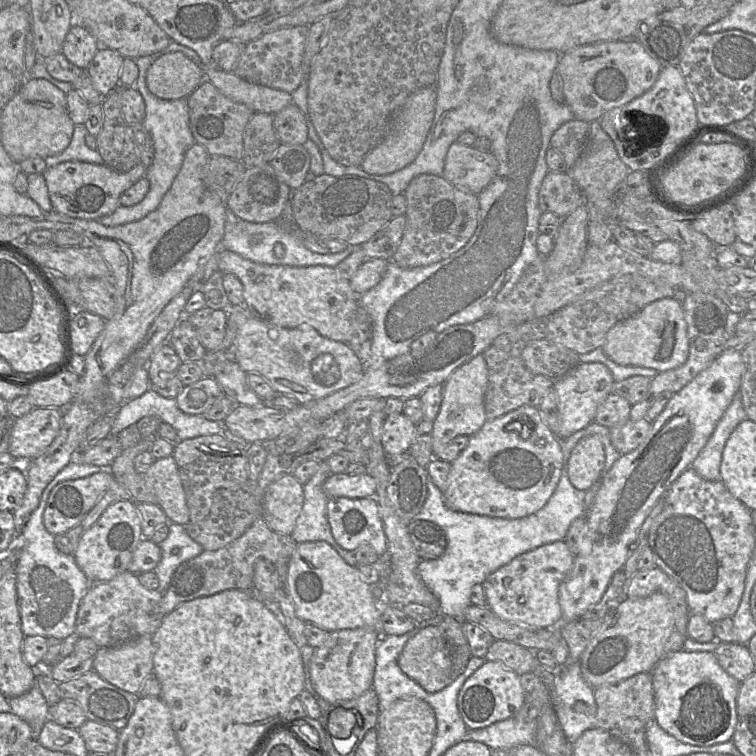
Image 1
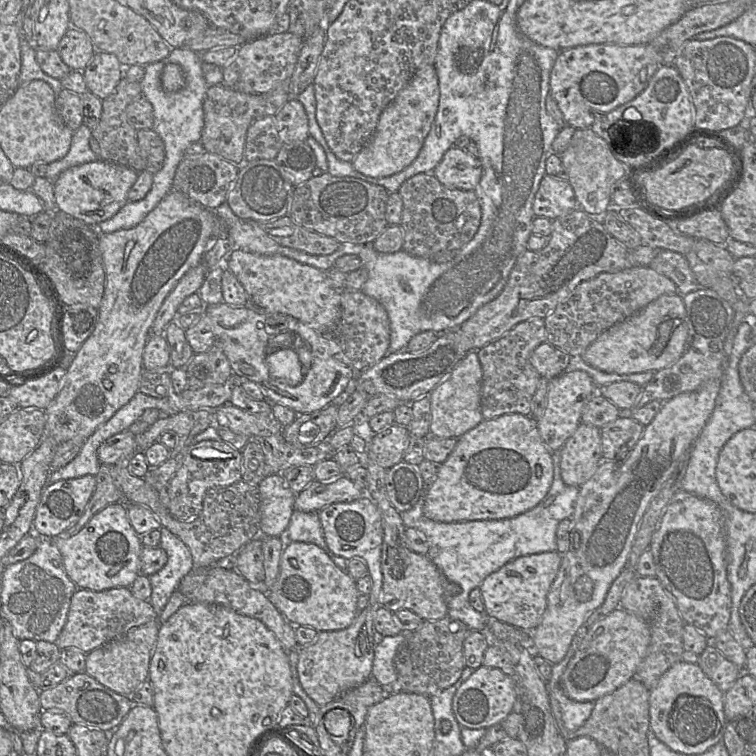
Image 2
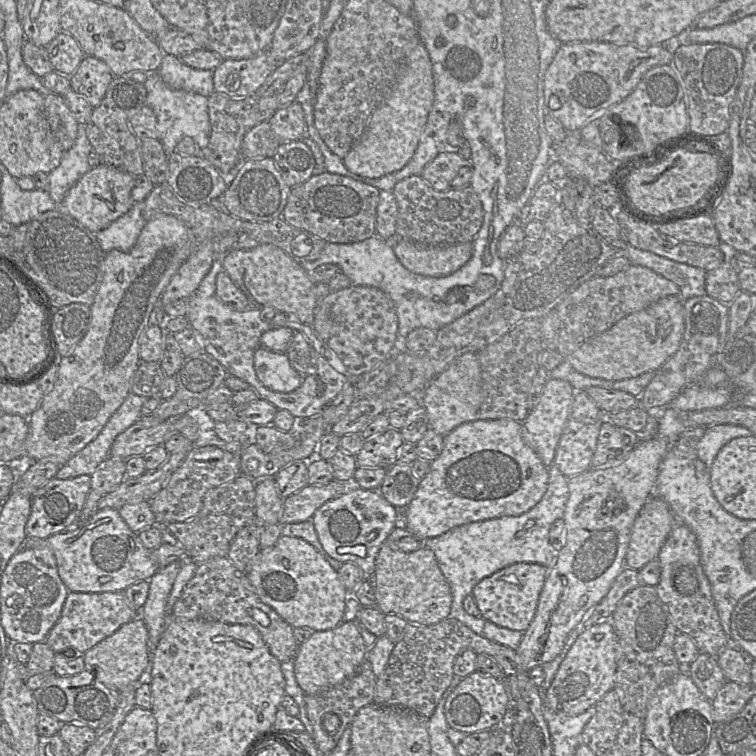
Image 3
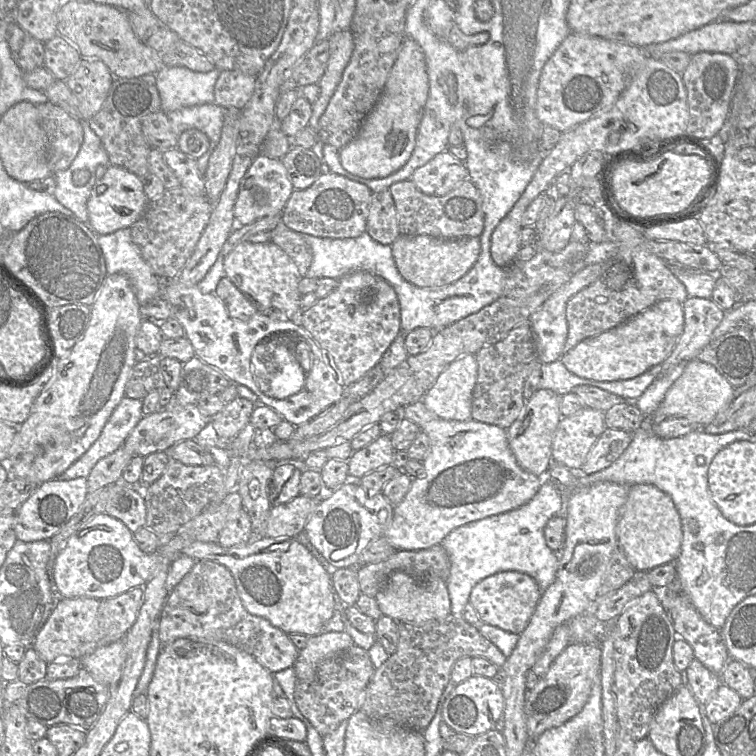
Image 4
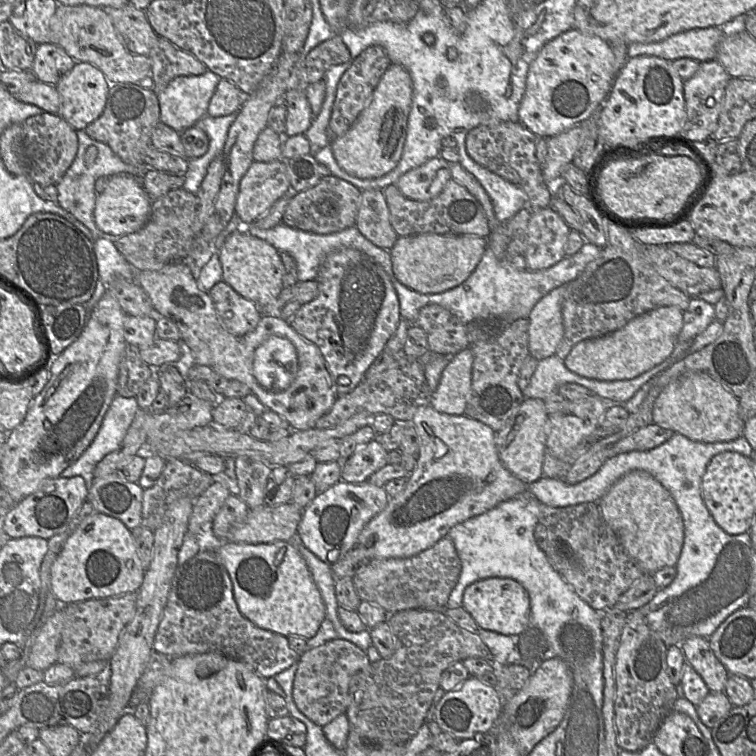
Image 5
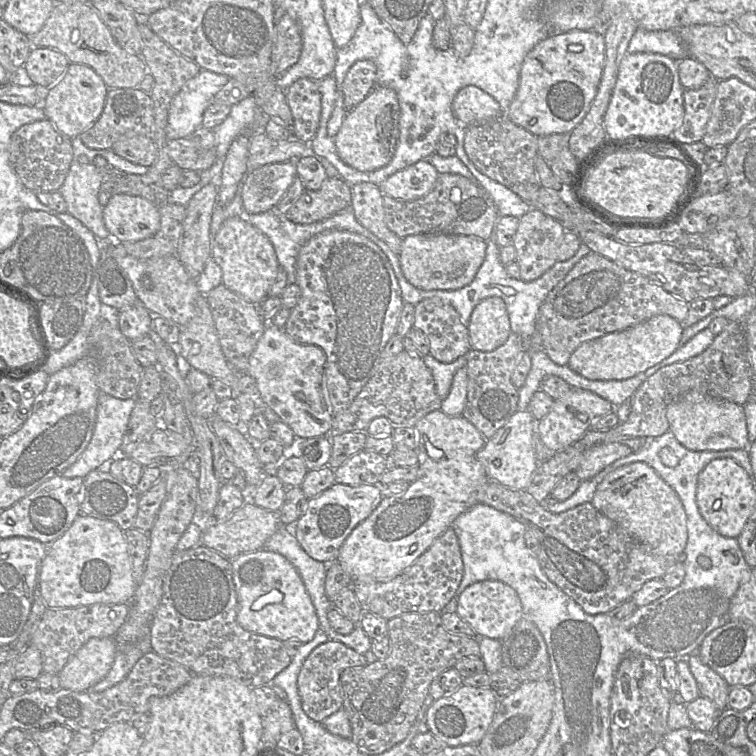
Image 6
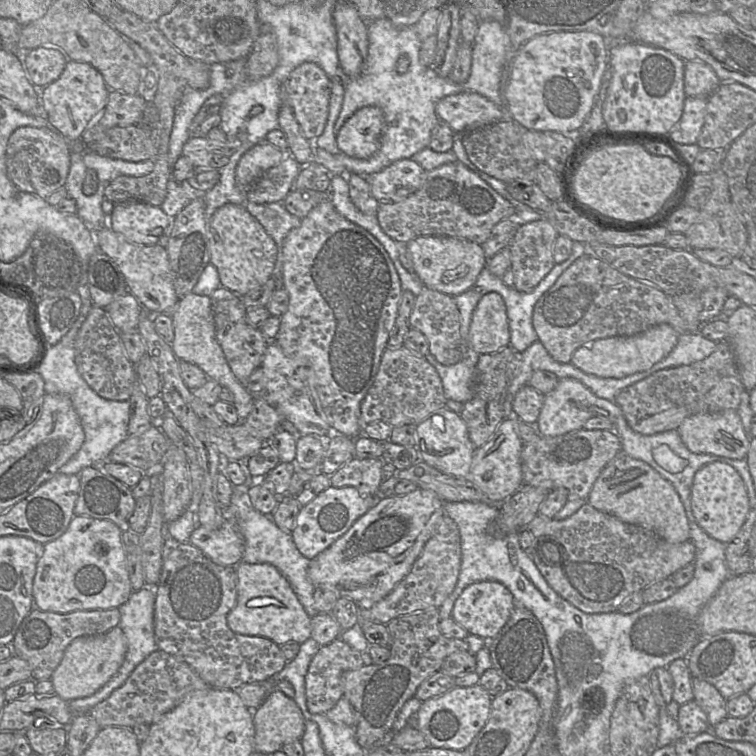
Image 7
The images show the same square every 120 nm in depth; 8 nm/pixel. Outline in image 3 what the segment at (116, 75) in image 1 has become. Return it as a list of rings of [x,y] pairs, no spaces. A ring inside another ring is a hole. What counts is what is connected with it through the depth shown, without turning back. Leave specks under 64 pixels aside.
[[[85,56],[71,75],[70,85],[73,91],[85,97],[95,108],[100,105],[114,78],[115,75],[103,60]]]

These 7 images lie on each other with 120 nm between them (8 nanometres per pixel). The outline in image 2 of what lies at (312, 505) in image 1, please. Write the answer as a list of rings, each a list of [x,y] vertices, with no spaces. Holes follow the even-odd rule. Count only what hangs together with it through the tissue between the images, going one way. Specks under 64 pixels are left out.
[[[294,510],[285,532],[287,542],[312,543],[320,547],[341,570],[347,571],[347,560],[334,554],[327,546],[318,512],[301,512]]]

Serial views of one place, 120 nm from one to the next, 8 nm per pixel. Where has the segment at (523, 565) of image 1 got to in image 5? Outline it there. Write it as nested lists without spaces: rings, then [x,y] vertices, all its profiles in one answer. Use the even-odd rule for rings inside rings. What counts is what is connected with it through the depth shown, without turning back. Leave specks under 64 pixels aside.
[[[490,577],[468,585],[463,593],[462,607],[485,630],[519,636],[531,628],[529,594],[512,578]]]

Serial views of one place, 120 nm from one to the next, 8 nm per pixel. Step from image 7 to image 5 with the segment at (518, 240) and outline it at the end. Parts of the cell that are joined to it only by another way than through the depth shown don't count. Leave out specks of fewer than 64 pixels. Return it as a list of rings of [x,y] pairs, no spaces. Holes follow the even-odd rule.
[[[551,207],[533,211],[525,231],[526,269],[545,269],[564,258],[569,231],[569,225]]]

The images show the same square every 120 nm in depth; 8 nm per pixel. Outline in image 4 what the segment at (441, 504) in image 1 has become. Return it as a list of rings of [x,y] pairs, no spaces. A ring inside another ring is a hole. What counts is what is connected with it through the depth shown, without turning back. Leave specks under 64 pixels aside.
[[[545,477],[536,495],[525,505],[451,531],[440,543],[450,560],[450,574],[445,582],[451,602],[451,614],[462,617],[472,588],[498,572],[526,573],[534,578],[543,593],[555,580],[559,564],[558,553],[552,551],[545,542],[544,528],[552,517],[562,514],[565,505],[566,490]]]

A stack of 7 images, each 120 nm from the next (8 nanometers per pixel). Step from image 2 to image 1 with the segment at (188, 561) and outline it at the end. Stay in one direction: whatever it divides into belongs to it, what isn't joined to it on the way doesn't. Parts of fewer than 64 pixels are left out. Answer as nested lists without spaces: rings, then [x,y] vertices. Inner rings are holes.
[[[168,523],[168,536],[158,544],[161,559],[153,572],[159,580],[156,590],[162,594],[167,590],[171,577],[178,566],[203,552],[202,546],[187,534],[184,526]]]

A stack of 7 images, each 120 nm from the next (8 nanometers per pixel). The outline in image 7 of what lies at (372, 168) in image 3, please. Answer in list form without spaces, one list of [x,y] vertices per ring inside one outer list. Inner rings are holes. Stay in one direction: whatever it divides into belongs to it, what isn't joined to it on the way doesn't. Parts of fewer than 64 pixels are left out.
[[[377,106],[360,108],[346,120],[337,133],[337,146],[349,157],[368,159],[380,147],[384,126],[385,119],[381,108]]]

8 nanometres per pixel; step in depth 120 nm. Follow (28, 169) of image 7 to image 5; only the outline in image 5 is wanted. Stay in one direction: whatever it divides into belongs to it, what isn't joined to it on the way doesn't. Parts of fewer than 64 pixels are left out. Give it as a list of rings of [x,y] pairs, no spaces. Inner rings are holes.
[[[42,112],[23,122],[24,153],[29,160],[29,178],[43,187],[56,185],[72,165],[78,151],[77,131],[59,114]]]

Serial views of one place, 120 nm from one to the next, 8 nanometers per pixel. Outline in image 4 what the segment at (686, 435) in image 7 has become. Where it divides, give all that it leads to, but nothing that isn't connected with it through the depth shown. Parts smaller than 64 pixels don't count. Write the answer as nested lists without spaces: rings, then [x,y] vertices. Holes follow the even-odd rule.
[[[692,359],[687,362],[680,377],[671,385],[657,410],[652,415],[654,423],[671,417],[685,417],[700,427],[709,425],[717,414],[735,399],[735,388],[706,362]]]

